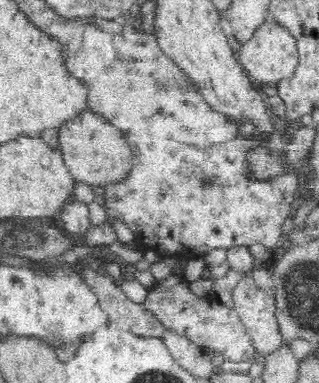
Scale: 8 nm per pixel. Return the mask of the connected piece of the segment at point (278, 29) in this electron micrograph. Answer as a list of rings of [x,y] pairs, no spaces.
[[[268,16],[253,30],[251,38],[242,43],[241,48],[236,52],[236,57],[248,75],[263,85],[265,83],[276,84],[279,80],[291,76],[300,59],[298,54],[295,35],[285,25],[277,23],[271,16]]]

